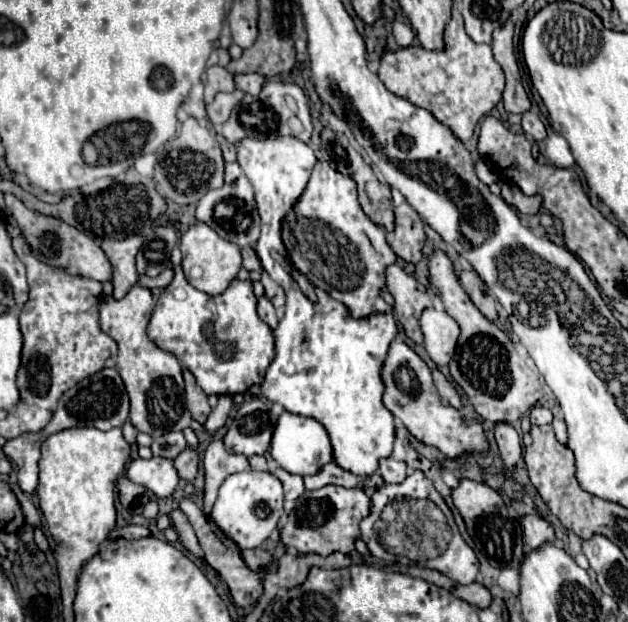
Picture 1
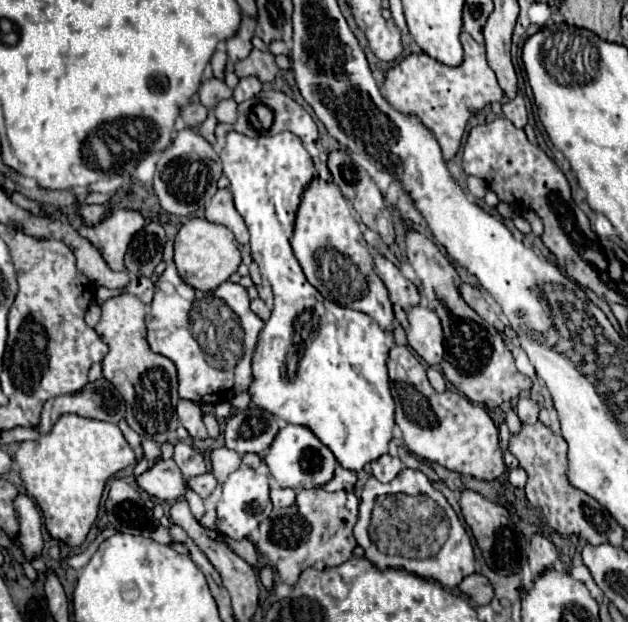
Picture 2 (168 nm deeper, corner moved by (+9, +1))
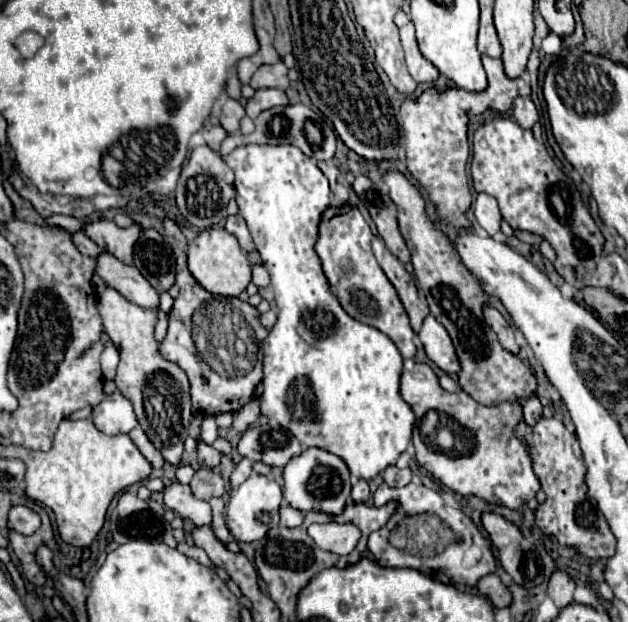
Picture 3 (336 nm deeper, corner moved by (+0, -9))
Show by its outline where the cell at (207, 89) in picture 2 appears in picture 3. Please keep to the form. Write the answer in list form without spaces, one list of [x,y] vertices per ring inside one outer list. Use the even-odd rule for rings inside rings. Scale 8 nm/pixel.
[[[229,98],[225,104],[223,104],[223,114],[221,114],[221,126],[227,130],[227,132],[237,132],[239,130],[239,122],[241,118],[245,116],[245,108]]]

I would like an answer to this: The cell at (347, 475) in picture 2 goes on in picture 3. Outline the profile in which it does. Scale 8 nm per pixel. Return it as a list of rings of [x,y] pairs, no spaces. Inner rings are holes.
[[[359,480],[359,482],[353,486],[351,496],[353,496],[355,502],[367,502],[367,498],[369,498],[369,482]]]

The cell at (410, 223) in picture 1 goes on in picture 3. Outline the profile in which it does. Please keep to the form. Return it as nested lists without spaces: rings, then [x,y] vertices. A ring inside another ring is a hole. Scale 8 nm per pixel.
[[[483,56],[483,66],[489,78],[487,90],[483,94],[467,94],[465,90],[451,88],[447,92],[425,90],[417,100],[405,100],[397,116],[400,126],[401,143],[405,148],[407,170],[415,180],[429,192],[429,198],[437,206],[437,212],[447,224],[457,222],[471,206],[471,192],[467,184],[465,164],[469,156],[467,142],[467,122],[471,114],[481,114],[485,110],[499,110],[501,114],[513,106],[513,94],[531,94],[531,84],[525,76],[507,78],[503,62]]]

